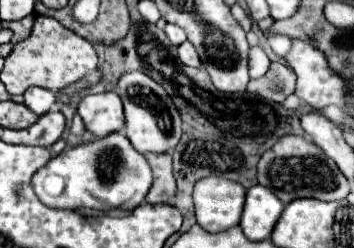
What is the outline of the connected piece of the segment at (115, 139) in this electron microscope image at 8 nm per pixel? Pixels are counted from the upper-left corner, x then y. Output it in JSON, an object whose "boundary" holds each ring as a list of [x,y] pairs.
{"boundary":[[[110,134],[108,138],[66,148],[52,158],[32,178],[32,188],[40,202],[50,208],[136,208],[148,194],[152,184],[152,170],[144,156],[140,156],[124,134]]]}

